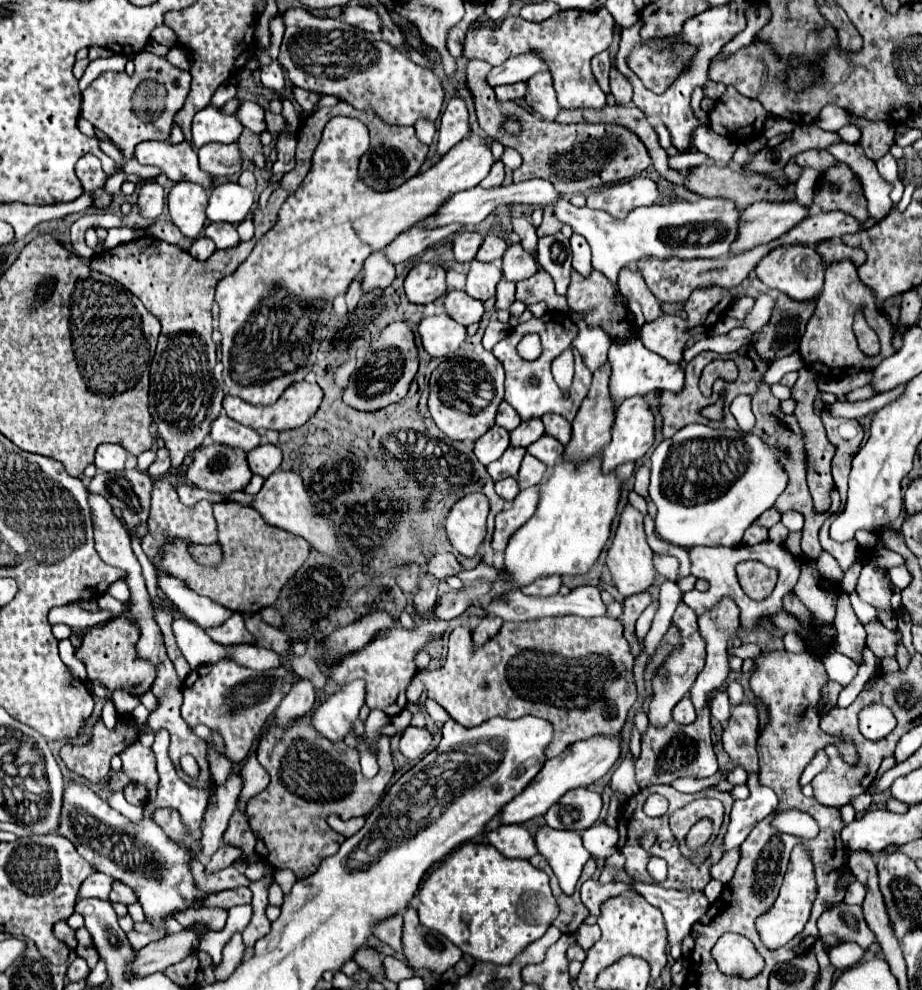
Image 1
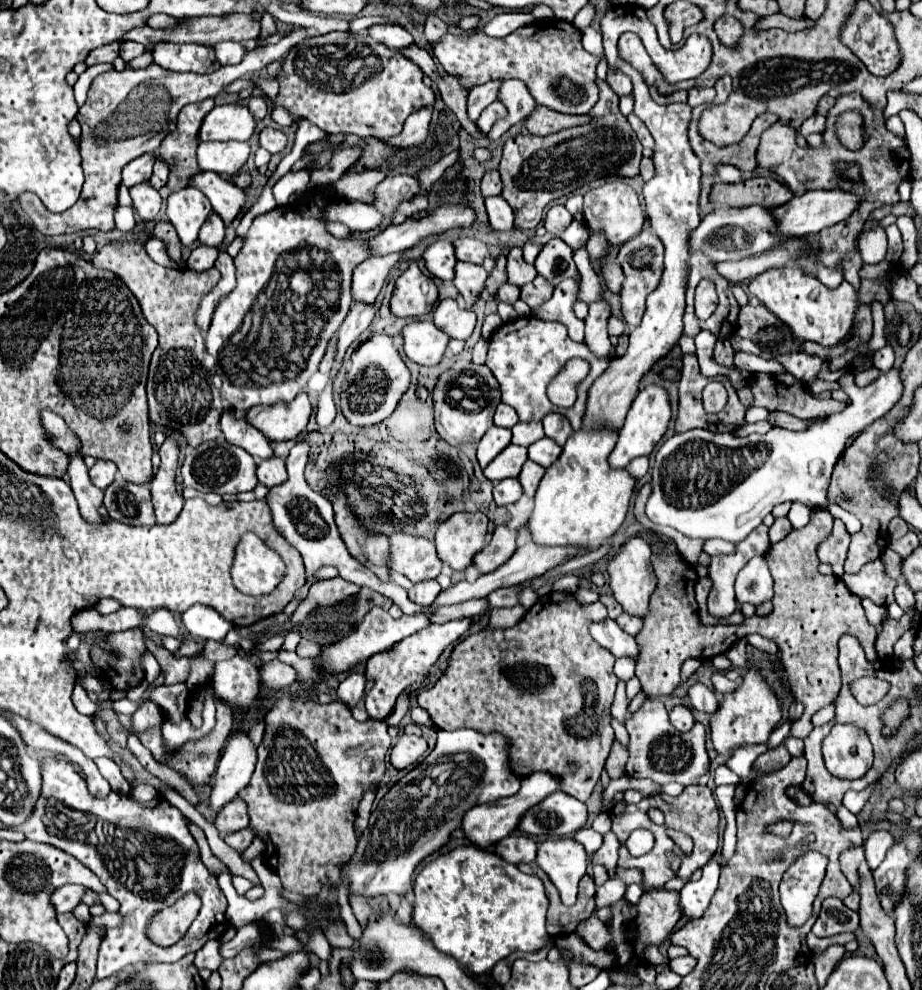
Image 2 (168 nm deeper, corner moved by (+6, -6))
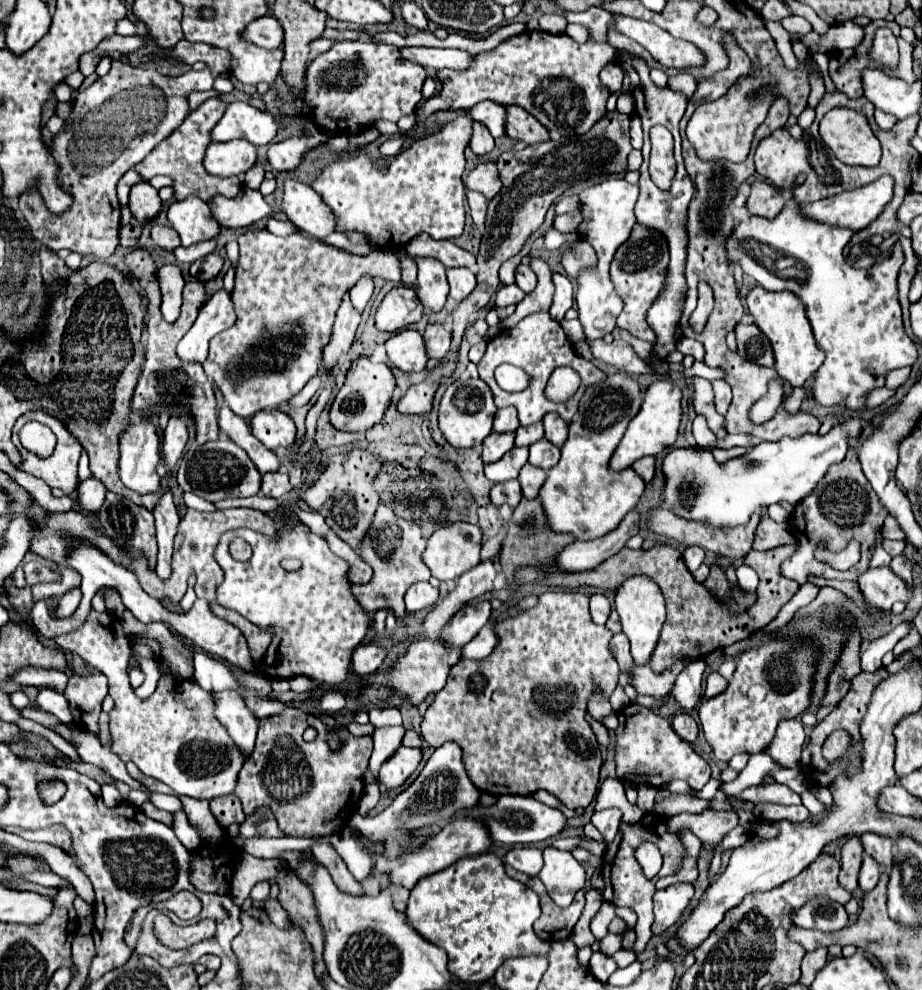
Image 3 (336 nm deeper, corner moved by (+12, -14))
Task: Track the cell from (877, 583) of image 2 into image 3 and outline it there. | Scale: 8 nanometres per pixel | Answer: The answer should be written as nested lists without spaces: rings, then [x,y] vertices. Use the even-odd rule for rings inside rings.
[[[876,545],[876,549],[874,549],[874,557],[872,557],[872,563],[870,563],[870,567],[884,567],[884,565],[888,565],[892,561],[892,557],[882,549],[882,545]]]

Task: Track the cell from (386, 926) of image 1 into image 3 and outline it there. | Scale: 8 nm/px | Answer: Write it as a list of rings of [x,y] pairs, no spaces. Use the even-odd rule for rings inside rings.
[[[322,841],[322,843],[316,843],[310,847],[312,855],[330,871],[332,879],[336,881],[336,885],[346,891],[346,893],[356,893],[356,895],[362,895],[362,887],[356,879],[352,879],[350,871],[346,869],[344,861],[340,859],[340,855],[332,849],[332,845],[328,841]]]

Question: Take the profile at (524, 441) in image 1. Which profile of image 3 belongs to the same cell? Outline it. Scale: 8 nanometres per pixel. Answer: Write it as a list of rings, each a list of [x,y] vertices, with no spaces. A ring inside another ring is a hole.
[[[534,423],[530,427],[518,427],[516,429],[516,447],[528,447],[544,437],[542,423]]]

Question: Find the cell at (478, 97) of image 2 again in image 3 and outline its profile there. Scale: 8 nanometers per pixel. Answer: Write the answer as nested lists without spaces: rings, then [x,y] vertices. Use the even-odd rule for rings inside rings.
[[[470,115],[458,117],[446,127],[442,127],[438,133],[428,135],[424,139],[414,141],[408,149],[394,155],[392,161],[384,169],[376,167],[374,159],[366,155],[366,151],[356,151],[350,155],[340,155],[338,161],[324,167],[320,177],[312,183],[312,189],[322,197],[322,201],[332,209],[336,217],[336,231],[348,233],[358,231],[364,233],[372,243],[380,243],[380,237],[386,235],[388,245],[378,245],[384,251],[396,251],[390,247],[406,247],[412,237],[420,233],[428,233],[436,241],[446,241],[460,237],[466,225],[466,211],[464,211],[464,185],[462,185],[462,173],[464,173],[464,149],[472,135],[472,119]]]

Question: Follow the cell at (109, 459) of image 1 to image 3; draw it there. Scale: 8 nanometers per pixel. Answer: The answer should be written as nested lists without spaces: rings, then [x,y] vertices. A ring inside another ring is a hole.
[[[90,477],[86,481],[80,481],[76,487],[78,509],[82,513],[96,513],[104,503],[104,495],[106,495],[106,487],[98,479]]]

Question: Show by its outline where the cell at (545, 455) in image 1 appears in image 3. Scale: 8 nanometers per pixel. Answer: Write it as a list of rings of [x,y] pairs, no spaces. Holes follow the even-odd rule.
[[[540,439],[536,443],[532,443],[530,447],[530,463],[540,467],[540,469],[552,469],[560,459],[560,449],[556,449],[552,443],[548,443],[548,439]]]

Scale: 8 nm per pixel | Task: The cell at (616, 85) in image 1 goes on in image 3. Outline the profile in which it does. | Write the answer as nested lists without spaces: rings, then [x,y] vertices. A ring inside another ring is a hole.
[[[616,61],[608,63],[608,65],[600,71],[600,81],[602,81],[612,93],[616,93],[616,91],[622,87],[622,79],[624,79],[622,67],[620,67]]]

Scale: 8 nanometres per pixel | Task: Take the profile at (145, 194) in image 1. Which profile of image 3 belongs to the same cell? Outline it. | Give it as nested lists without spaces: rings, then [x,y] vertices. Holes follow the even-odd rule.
[[[140,181],[132,187],[130,191],[130,201],[128,201],[128,207],[132,211],[132,215],[140,221],[140,223],[146,223],[150,219],[154,219],[158,213],[160,213],[160,207],[162,207],[162,201],[158,197],[158,191],[146,183],[146,181]]]

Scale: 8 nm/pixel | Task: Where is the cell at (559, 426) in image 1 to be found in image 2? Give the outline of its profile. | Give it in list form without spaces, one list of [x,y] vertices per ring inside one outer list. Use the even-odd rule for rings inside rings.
[[[548,413],[544,419],[542,419],[542,423],[544,423],[544,433],[546,433],[546,437],[550,437],[552,441],[556,441],[560,447],[566,443],[566,439],[572,435],[572,427],[570,427],[570,423],[568,423],[568,419],[564,417],[564,415],[560,415],[560,413]]]

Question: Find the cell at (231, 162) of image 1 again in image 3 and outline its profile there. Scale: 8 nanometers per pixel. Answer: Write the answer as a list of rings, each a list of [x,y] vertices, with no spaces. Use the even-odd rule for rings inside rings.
[[[244,139],[210,143],[204,157],[206,171],[218,177],[232,177],[246,173],[254,163],[256,163],[256,147]]]

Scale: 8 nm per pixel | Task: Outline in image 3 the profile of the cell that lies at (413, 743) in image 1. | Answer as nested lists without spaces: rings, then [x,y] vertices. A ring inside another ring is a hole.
[[[402,745],[388,761],[382,763],[378,779],[386,789],[398,789],[416,771],[420,761],[422,761],[420,749],[412,749],[412,747]]]

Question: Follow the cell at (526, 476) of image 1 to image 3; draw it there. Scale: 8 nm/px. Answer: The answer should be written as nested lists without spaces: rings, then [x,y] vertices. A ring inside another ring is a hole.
[[[526,463],[526,467],[520,471],[518,479],[520,479],[520,483],[522,483],[522,493],[524,493],[524,497],[526,497],[526,499],[536,499],[540,487],[544,485],[546,471],[540,469],[540,467],[534,467],[534,465],[530,465],[530,463]]]

